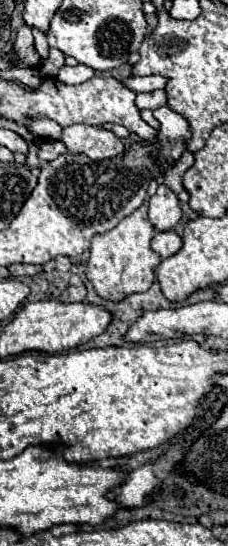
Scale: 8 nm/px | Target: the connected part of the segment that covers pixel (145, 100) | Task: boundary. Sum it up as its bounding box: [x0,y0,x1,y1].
[135,90,165,110]

